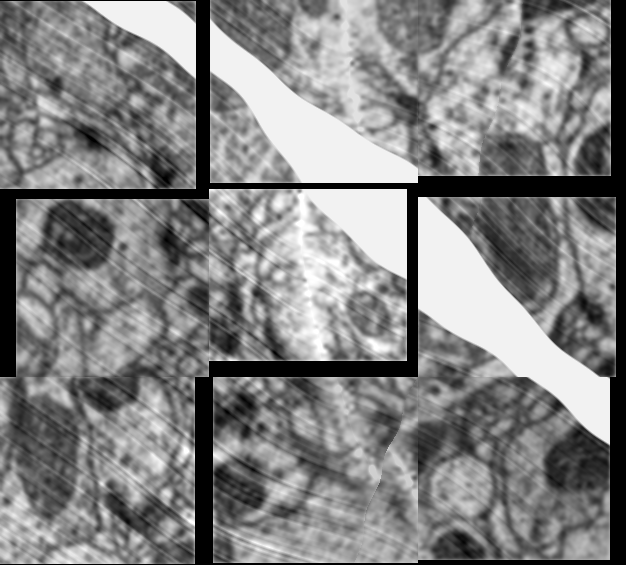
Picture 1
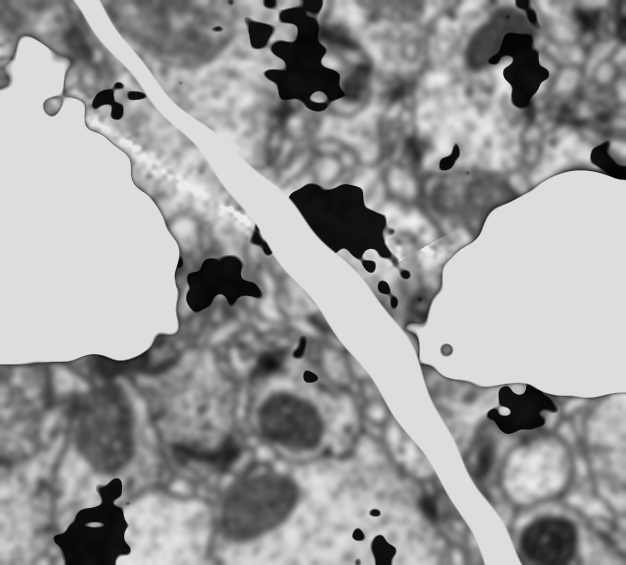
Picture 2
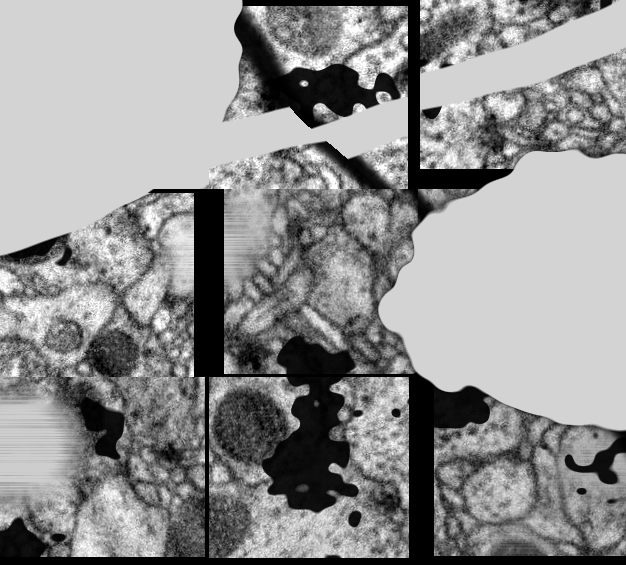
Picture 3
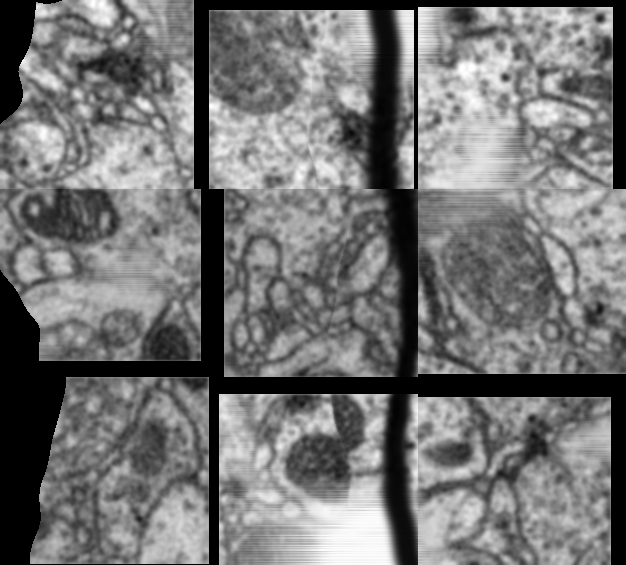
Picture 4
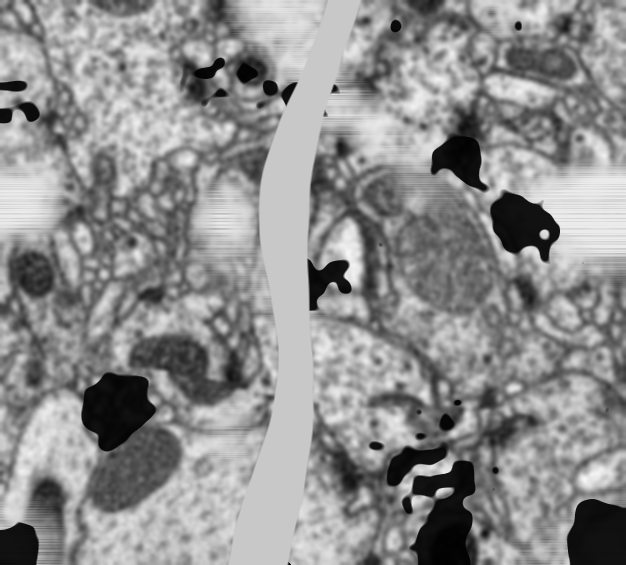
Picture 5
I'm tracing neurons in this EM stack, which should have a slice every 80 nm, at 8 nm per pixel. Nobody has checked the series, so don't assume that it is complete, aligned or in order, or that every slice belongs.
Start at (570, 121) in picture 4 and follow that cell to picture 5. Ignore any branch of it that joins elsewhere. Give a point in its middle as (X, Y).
(536, 97)

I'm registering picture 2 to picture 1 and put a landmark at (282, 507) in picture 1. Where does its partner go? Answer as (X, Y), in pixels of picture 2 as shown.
(333, 446)

